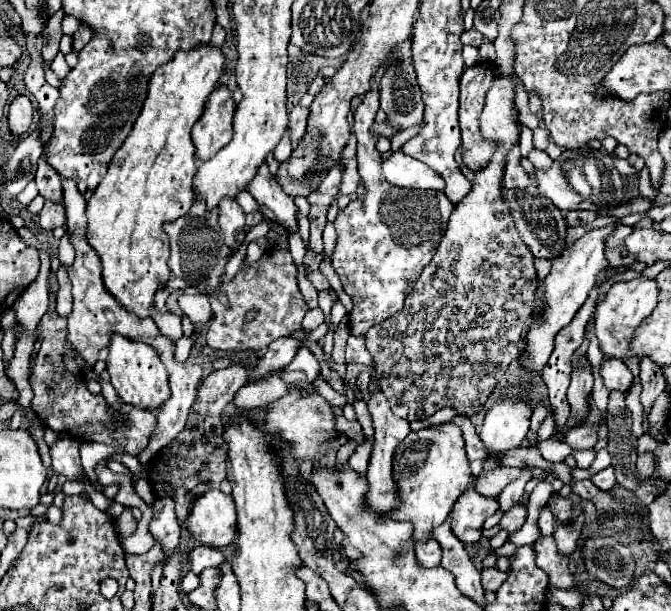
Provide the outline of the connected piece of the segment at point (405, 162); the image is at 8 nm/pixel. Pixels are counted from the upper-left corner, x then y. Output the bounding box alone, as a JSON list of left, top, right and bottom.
[383,152,445,190]

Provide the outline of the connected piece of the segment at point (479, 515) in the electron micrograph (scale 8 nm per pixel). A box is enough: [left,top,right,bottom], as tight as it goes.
[449,488,499,544]

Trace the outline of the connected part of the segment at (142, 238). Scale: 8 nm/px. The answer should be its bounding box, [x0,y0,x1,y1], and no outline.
[87,46,225,318]

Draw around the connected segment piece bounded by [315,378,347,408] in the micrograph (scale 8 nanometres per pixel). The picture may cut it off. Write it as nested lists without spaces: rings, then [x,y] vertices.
[[[317,378],[315,380],[315,386],[317,386],[317,392],[331,404],[331,406],[337,406],[337,408],[345,408],[345,404],[347,404],[347,398],[343,396],[343,394],[339,394],[339,392],[335,392],[325,380],[321,380],[321,378]]]

